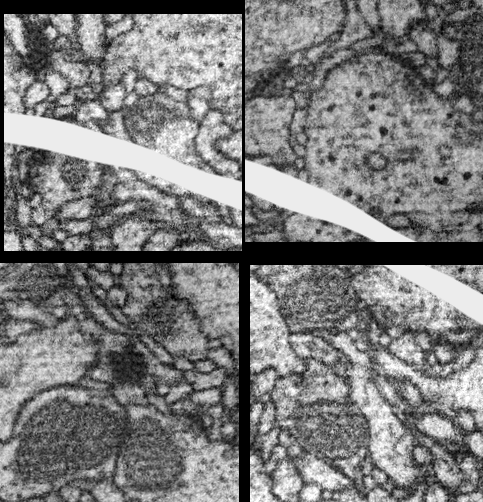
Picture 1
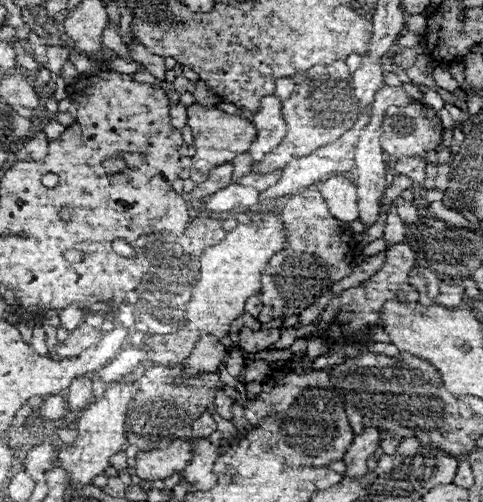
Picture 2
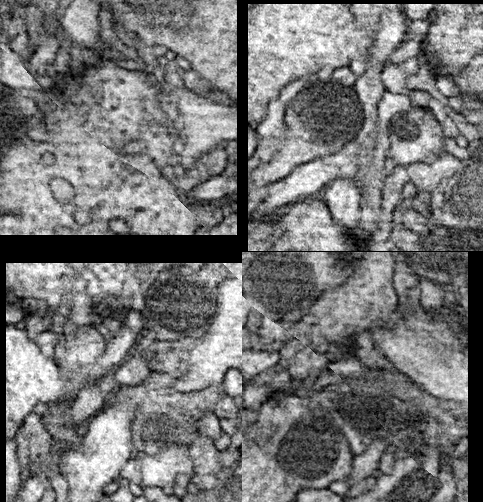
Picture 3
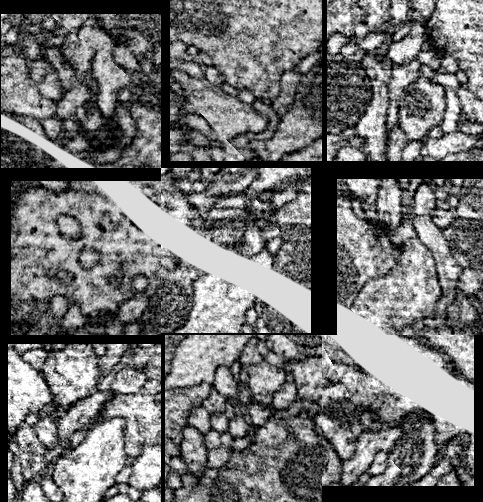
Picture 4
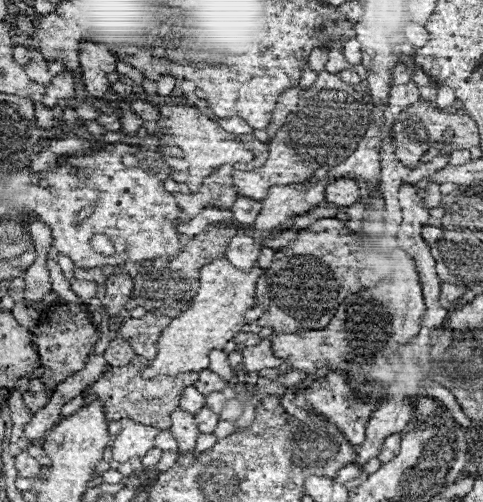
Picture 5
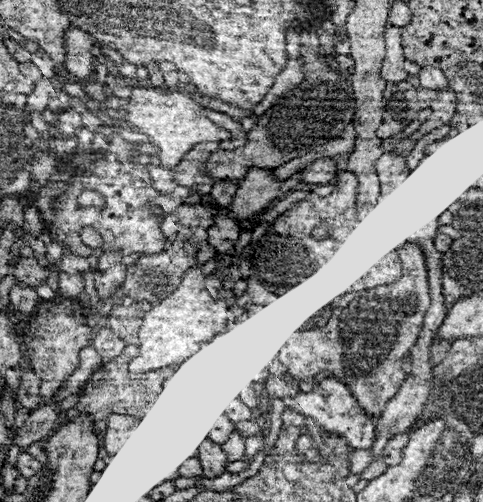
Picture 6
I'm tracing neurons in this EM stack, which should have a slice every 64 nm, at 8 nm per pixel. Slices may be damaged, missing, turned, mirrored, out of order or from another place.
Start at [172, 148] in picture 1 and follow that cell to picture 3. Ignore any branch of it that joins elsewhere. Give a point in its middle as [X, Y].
[319, 123]

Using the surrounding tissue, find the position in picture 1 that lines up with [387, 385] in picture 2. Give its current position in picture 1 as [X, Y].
[79, 427]

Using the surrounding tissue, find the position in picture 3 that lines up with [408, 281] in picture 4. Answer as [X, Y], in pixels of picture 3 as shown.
[365, 290]

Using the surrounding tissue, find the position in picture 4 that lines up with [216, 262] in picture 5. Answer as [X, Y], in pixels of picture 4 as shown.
[207, 279]

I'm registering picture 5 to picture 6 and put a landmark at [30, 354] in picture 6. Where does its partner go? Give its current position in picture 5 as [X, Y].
[35, 356]

